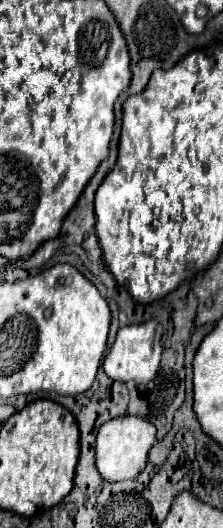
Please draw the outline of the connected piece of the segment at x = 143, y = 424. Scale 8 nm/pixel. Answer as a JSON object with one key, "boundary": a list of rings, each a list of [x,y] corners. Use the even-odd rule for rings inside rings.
{"boundary":[[[118,416],[116,420],[110,420],[100,426],[98,438],[96,438],[96,468],[108,482],[118,480],[132,480],[136,478],[148,460],[148,450],[156,442],[156,426],[140,416]]]}

